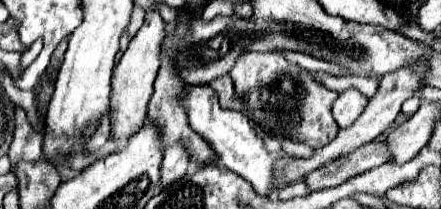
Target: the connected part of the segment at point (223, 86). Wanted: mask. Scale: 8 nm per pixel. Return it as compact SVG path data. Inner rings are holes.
M222 76L222 78L218 78L218 82L212 82L210 86L218 94L222 108L236 108L236 110L244 112L244 102L236 102L236 98L234 98L234 84L232 84L230 76Z

